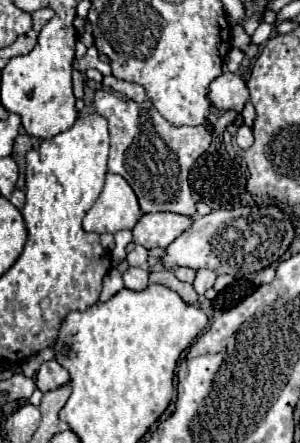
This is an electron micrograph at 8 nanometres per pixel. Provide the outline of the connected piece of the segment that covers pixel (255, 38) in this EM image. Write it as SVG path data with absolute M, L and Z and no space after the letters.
M262 22L262 24L256 28L256 32L250 36L250 42L256 44L256 46L262 46L264 42L268 42L268 38L270 38L270 34L272 34L272 28L274 28L274 26Z

